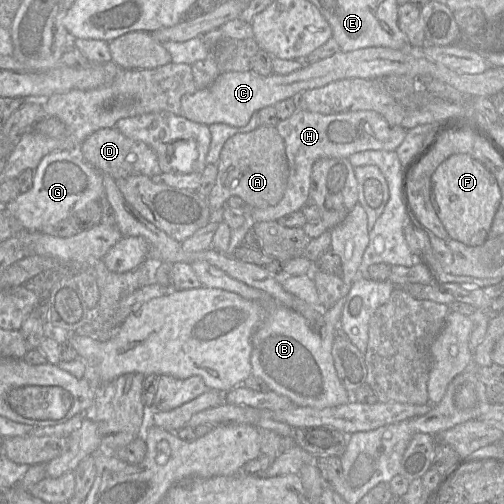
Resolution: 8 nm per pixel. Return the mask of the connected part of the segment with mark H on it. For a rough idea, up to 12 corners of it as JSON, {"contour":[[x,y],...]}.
{"contour":[[297,110],[276,129],[288,179],[281,201],[250,208],[277,221],[309,199],[322,158],[396,151],[406,130],[374,111]]}

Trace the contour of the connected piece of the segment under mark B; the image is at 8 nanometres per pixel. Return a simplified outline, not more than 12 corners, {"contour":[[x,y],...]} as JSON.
{"contour":[[205,261],[202,287],[262,304],[252,374],[298,407],[347,404],[332,344],[345,299],[324,325]]}

